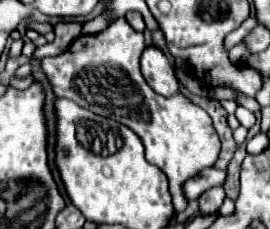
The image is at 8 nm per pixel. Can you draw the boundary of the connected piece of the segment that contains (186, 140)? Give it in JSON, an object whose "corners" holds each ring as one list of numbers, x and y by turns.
{"corners":[[118,18,104,32,74,40,64,54,44,58,42,68,58,98,68,98,90,112,112,118,132,128,142,138,146,160,164,170,170,182,174,208,182,212,188,206,182,184,204,168,214,166,220,154,220,138,210,116,200,106,194,106,184,94,162,98,146,84,140,72,142,52,144,34,136,32,126,18]]}

